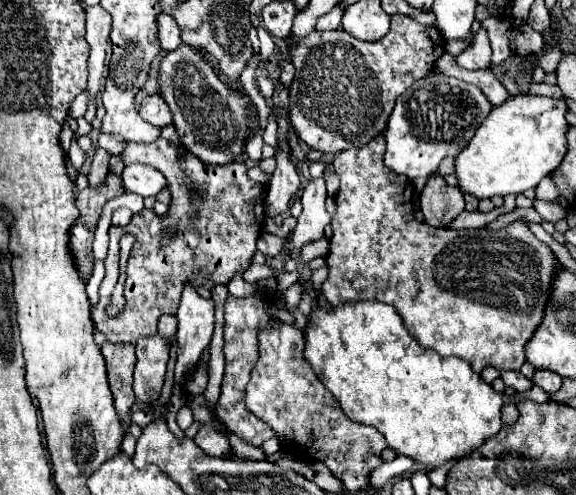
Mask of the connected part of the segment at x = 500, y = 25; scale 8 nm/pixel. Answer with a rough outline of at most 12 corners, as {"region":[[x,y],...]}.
{"region":[[490,16],[482,22],[498,66],[508,58],[508,20]]}

